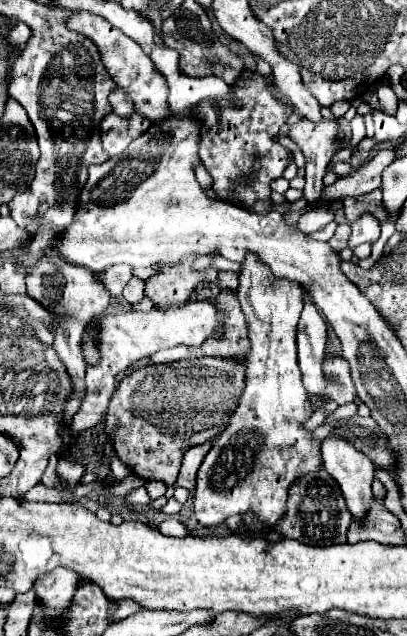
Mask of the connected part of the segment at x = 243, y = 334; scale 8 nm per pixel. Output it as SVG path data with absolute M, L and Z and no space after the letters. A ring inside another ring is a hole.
M224 292L214 300L220 310L226 314L226 324L224 324L224 334L218 338L218 344L214 344L214 338L206 340L200 348L204 356L214 356L214 358L246 358L250 340L248 340L248 326L240 308L240 302L234 292Z

